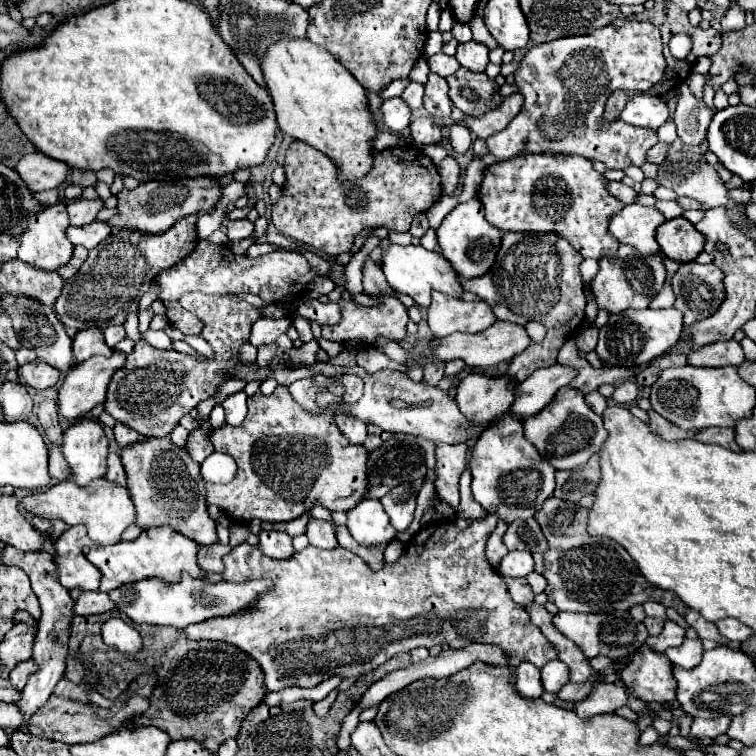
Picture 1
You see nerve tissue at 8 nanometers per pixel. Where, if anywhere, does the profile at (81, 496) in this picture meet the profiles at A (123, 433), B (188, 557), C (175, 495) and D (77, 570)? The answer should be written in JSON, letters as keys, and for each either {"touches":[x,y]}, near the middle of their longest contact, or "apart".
{"A":"apart","B":{"touches":[108,544]},"C":{"touches":[132,503]},"D":{"touches":[86,531]}}

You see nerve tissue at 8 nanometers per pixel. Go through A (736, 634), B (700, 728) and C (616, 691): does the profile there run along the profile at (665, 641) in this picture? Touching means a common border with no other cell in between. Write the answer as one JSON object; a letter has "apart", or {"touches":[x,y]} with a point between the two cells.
{"A":"apart","B":"apart","C":"apart"}

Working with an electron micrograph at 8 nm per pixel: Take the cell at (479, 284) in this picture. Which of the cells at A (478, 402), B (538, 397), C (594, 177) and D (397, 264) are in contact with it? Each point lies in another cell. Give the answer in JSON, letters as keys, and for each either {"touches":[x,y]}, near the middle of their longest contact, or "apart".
{"A":{"touches":[511,379]},"B":{"touches":[535,371]},"C":{"touches":[550,231]},"D":{"touches":[460,284]}}

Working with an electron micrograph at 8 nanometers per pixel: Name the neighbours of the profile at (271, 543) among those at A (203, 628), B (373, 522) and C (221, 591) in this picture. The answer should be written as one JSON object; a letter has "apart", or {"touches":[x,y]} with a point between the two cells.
{"A":{"touches":[274,558]},"B":"apart","C":"apart"}

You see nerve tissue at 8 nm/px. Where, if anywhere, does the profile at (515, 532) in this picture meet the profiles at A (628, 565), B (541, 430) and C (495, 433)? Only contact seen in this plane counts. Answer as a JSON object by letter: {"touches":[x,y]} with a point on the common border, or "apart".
{"A":{"touches":[543,534]},"B":"apart","C":{"touches":[521,519]}}

